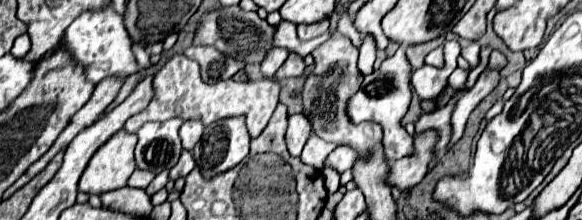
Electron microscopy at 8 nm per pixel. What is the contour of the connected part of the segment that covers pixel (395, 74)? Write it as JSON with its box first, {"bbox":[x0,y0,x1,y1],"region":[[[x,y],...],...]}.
{"bbox":[349,47,414,162],"region":[[[399,47],[393,57],[385,59],[379,69],[375,69],[373,73],[369,73],[363,79],[361,89],[349,99],[349,117],[351,117],[351,121],[355,121],[355,123],[375,121],[375,123],[381,125],[385,157],[390,162],[397,161],[397,159],[413,153],[414,136],[409,135],[401,127],[401,119],[406,114],[412,99],[411,75],[413,75],[413,67],[411,67],[409,59],[405,55],[405,49]]]}

